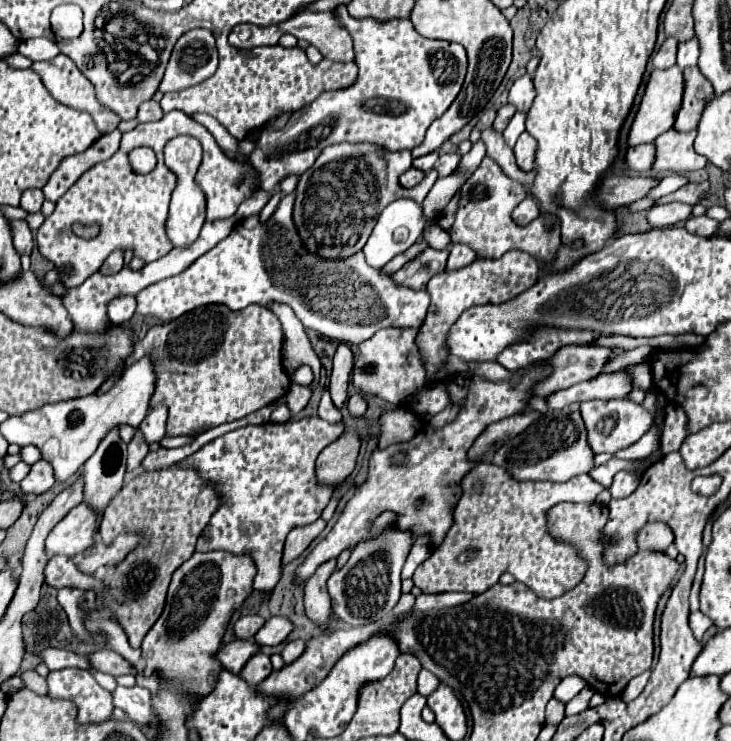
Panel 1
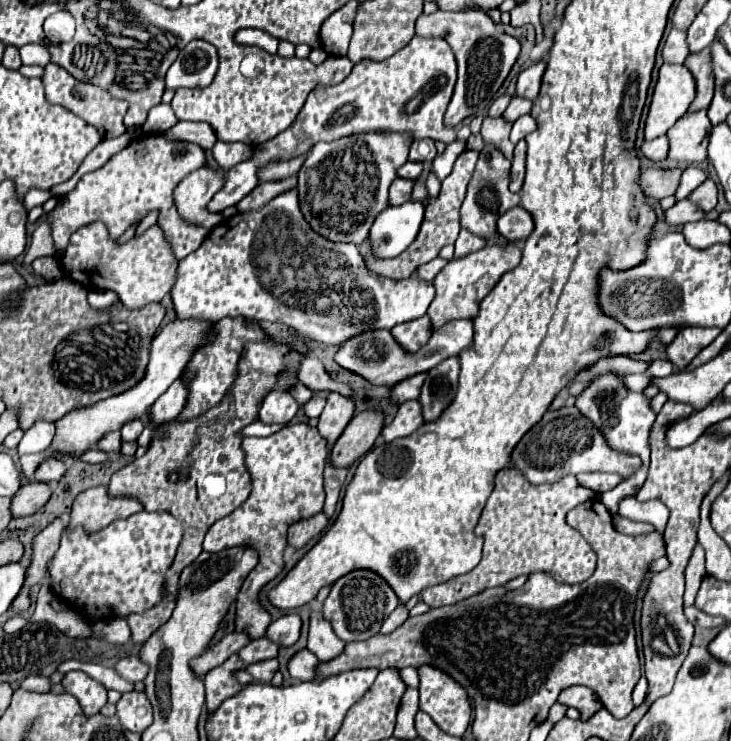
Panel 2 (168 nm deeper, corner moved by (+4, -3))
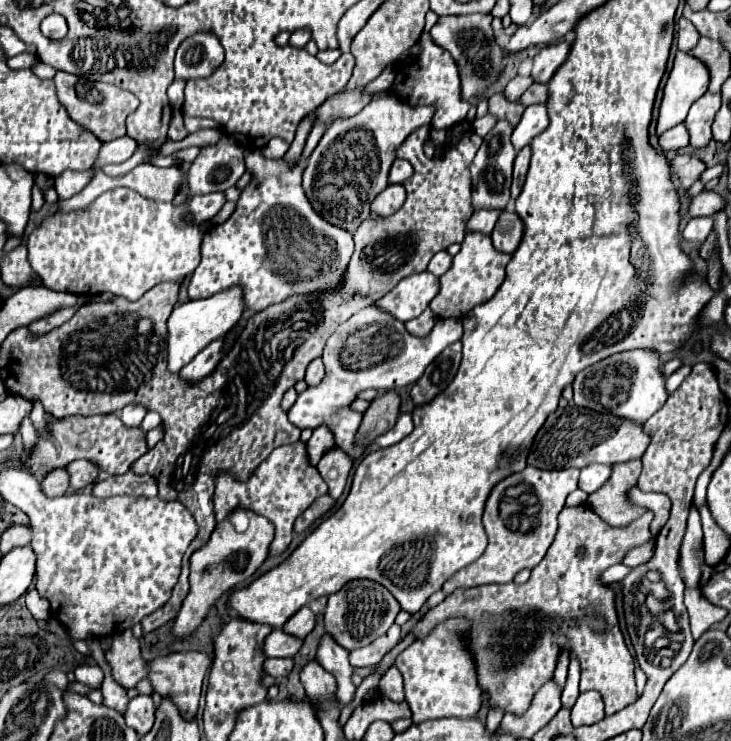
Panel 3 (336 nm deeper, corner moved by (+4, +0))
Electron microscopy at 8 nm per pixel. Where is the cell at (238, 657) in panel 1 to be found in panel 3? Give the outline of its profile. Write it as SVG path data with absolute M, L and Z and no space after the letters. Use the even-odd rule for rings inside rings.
M273 630L265 642L267 656L295 656L303 646L301 638L295 638L283 630Z

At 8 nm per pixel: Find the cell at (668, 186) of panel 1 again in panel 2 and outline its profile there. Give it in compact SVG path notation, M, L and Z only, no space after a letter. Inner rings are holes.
M687 167L685 171L683 171L683 175L681 175L681 181L679 181L679 185L677 185L677 189L675 189L675 199L679 201L679 199L685 199L697 185L701 185L703 181L705 181L707 177L705 177L705 173L701 171L701 169L697 169L697 167Z

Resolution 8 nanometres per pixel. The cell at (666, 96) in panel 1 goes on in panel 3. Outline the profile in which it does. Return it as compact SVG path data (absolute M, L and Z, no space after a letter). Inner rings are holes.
M677 52L659 108L657 134L663 134L665 130L681 124L687 118L691 104L707 92L707 86L707 66L687 52Z

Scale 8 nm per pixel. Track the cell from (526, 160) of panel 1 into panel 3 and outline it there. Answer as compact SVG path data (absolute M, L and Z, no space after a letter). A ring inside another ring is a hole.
M529 146L523 148L517 158L515 158L515 166L513 166L513 184L511 184L511 204L517 200L517 196L521 194L525 176L527 176L527 168L529 168L529 158L531 158L531 150Z

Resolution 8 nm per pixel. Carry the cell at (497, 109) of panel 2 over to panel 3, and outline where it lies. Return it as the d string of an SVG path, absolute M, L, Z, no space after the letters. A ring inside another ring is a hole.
M515 76L515 78L507 84L505 94L507 94L509 100L515 102L515 100L521 98L521 94L523 94L531 84L533 84L533 78L531 78L531 76Z

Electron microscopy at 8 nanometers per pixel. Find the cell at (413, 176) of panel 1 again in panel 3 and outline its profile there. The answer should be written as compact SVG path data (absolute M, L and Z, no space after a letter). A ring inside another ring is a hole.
M389 184L383 194L379 194L373 202L371 202L371 212L379 214L379 216L391 216L395 214L405 202L405 190L401 184Z

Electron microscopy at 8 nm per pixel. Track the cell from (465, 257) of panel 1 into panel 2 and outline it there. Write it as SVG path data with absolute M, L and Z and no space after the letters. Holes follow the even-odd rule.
M461 229L457 241L455 241L455 259L461 259L473 251L483 249L487 243L481 237L475 237L473 233L469 233L467 229Z

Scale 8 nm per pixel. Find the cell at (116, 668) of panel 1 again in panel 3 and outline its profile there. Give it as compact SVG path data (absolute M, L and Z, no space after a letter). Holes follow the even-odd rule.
M173 652L173 654L167 654L167 656L159 656L155 660L149 662L149 680L155 688L157 694L161 694L163 698L169 698L181 712L181 716L191 722L197 714L197 706L199 706L199 696L201 696L201 682L203 682L203 676L207 672L207 666L211 664L211 658L201 654L201 652L187 652L187 654L181 654L181 652Z

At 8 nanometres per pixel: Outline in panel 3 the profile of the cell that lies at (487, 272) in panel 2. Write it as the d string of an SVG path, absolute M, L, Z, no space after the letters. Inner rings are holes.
M469 232L461 244L459 254L453 258L453 266L447 274L441 276L441 292L431 300L431 310L439 318L463 318L477 304L483 304L495 296L505 280L505 266L509 262L509 254L497 252L491 244L491 236L481 232Z

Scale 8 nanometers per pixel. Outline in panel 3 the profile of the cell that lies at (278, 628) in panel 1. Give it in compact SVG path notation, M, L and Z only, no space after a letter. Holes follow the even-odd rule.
M303 606L295 616L287 620L283 630L289 634L295 634L297 638L305 638L315 628L315 614L309 610L309 606Z

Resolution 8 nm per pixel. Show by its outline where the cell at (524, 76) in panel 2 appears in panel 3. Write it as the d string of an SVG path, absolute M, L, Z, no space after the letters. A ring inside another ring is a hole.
M557 42L551 46L545 46L535 58L533 58L533 72L531 76L535 82L549 82L555 70L567 60L567 54L571 50L571 42Z

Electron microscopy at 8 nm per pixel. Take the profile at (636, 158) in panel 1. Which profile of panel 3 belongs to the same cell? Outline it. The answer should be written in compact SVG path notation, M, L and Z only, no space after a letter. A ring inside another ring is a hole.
M677 124L675 128L663 132L659 136L659 144L661 144L663 150L679 150L679 148L685 148L689 144L687 126L685 124Z

